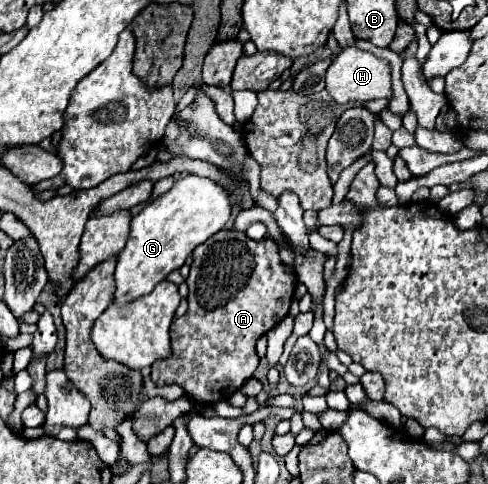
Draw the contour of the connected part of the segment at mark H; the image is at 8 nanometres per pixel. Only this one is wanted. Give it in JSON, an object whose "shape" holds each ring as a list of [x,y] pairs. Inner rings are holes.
{"shape":[[[346,47],[340,51],[336,61],[326,71],[326,89],[338,103],[348,101],[370,101],[370,99],[392,99],[392,75],[390,63],[386,59],[378,59],[370,51],[362,51],[358,47]]]}

